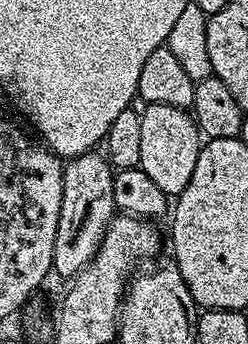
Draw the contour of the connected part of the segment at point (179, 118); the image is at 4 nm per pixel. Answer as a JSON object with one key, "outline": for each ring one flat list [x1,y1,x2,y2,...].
{"outline":[[150,103,146,113,140,116,142,121,142,157,140,170,170,197,175,197,186,189,186,181,190,181,190,173,194,173,194,164,198,161,198,153,202,146,200,128,196,120,183,107,174,105,158,105]]}

